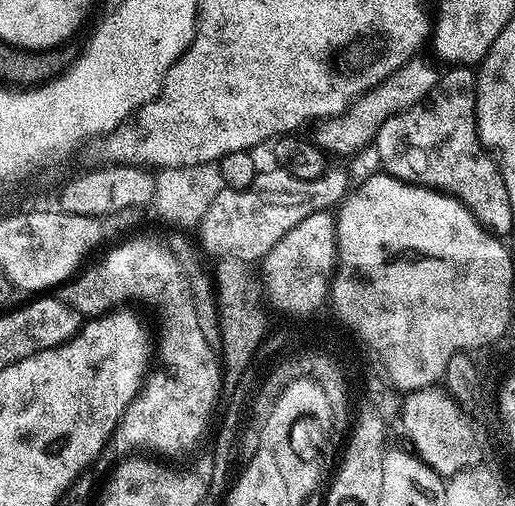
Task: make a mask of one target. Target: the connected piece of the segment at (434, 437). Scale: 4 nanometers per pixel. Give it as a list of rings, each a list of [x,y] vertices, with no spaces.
[[[424,388],[410,391],[402,399],[402,422],[403,434],[413,444],[412,451],[437,476],[442,472],[453,472],[467,460],[471,448],[470,421],[446,389]]]

